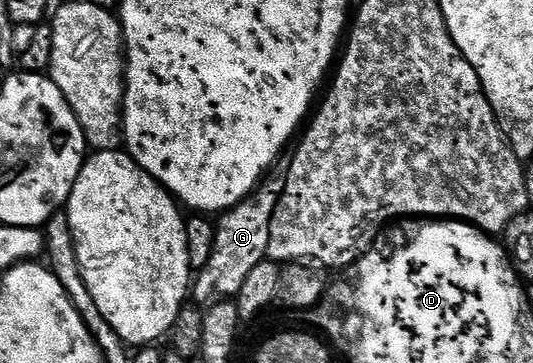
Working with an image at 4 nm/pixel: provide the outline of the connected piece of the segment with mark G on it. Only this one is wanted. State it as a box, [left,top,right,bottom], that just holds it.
[192,159,289,305]

